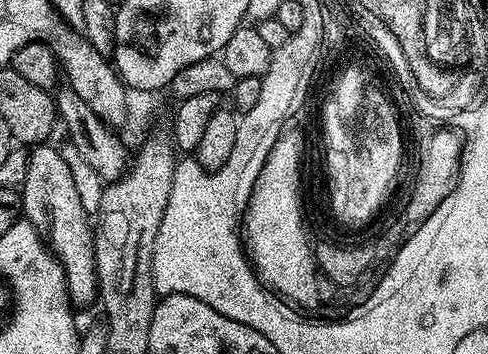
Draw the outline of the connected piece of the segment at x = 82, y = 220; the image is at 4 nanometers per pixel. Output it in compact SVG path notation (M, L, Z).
M43 143L33 146L29 155L26 178L20 186L21 212L25 220L31 221L37 229L48 234L49 248L66 272L66 286L70 291L71 302L75 306L86 305L90 300L95 300L98 291L98 272L94 266L95 230L91 218L84 211L84 203L80 203L72 171L68 171L68 163L64 163L61 152Z

